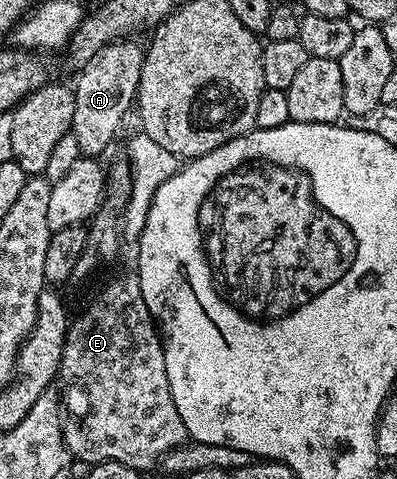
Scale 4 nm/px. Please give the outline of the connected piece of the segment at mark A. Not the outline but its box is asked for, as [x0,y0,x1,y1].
[70,45,141,157]

